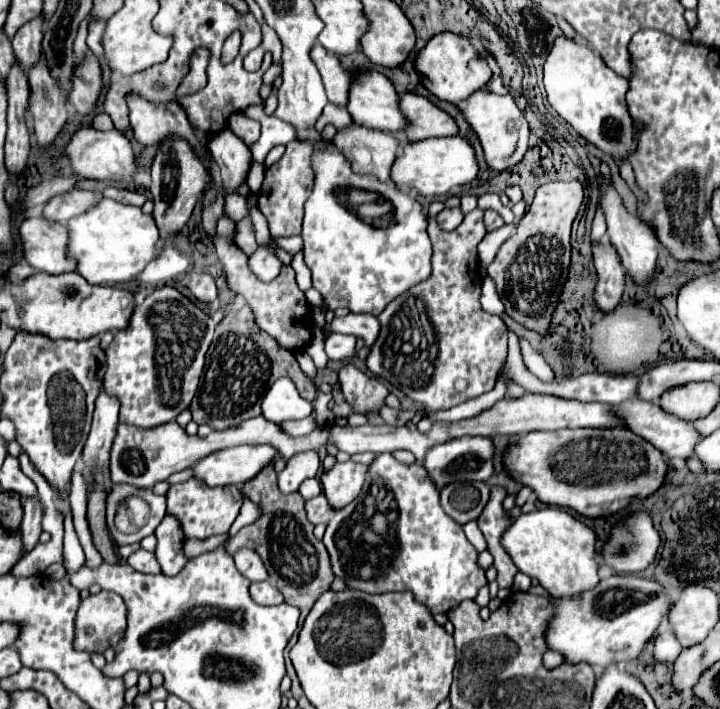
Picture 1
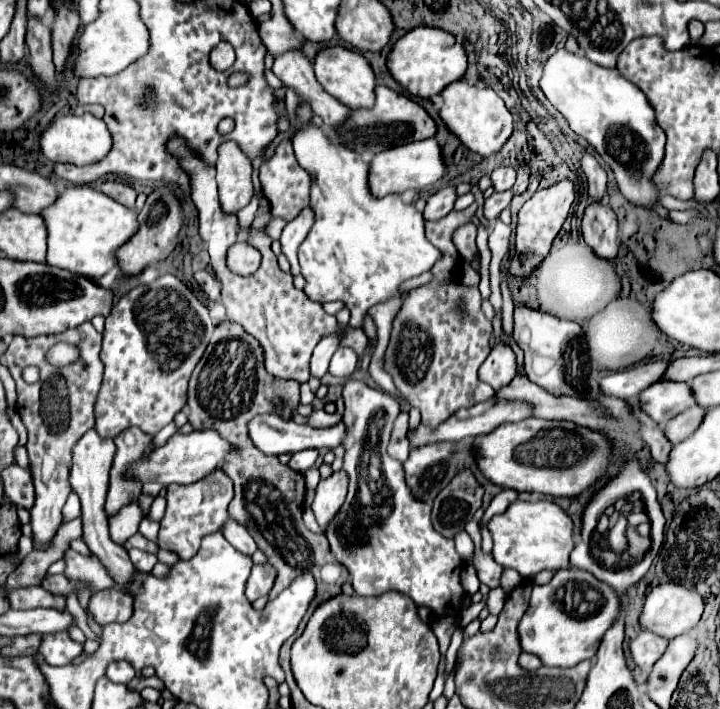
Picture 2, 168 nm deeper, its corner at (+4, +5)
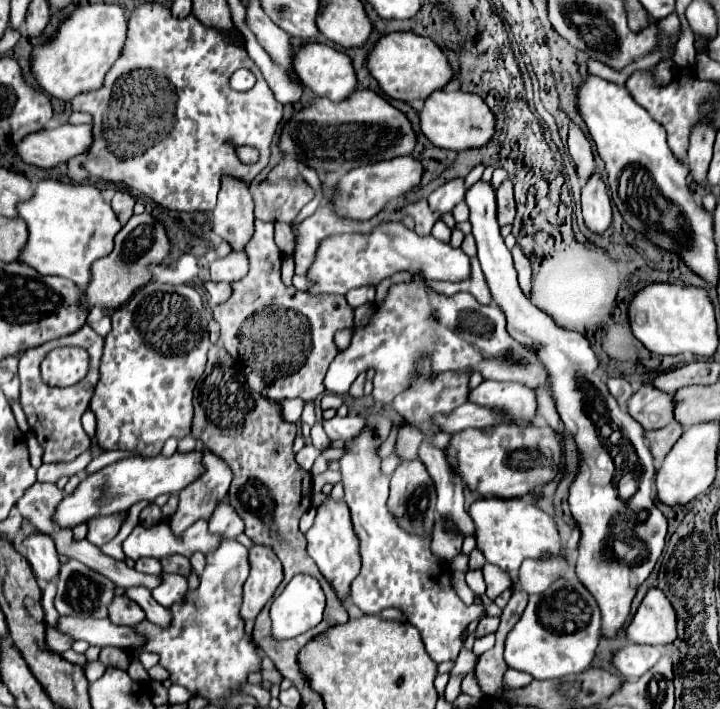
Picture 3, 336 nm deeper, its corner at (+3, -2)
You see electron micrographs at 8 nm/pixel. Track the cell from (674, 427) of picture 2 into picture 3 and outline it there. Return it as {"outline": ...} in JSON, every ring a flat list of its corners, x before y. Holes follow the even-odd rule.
{"outline":[[673,420,671,424,667,424,667,426,661,428,661,430,651,430,651,432,647,432,647,440,649,440,649,444,651,444,651,454,653,454,653,458,655,458,655,460,663,460,665,454,673,448,673,444,681,438,681,434,683,434,683,426,681,426,677,420]]}

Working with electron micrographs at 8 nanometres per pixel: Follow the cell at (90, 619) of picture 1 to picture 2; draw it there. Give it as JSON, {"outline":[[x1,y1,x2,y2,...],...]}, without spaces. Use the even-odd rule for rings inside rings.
{"outline":[[102,589,90,597,88,607,100,625,108,625,114,621,122,623,122,621,130,619,130,615,134,611,132,603,134,603,134,599,130,599,130,595,126,595,126,591]]}

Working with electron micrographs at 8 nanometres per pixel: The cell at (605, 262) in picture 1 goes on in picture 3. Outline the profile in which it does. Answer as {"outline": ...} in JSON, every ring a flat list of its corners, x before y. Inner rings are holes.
{"outline":[[597,172,583,186,581,204,583,204,583,220,587,228,595,234,605,234,613,222,613,206,607,188]]}

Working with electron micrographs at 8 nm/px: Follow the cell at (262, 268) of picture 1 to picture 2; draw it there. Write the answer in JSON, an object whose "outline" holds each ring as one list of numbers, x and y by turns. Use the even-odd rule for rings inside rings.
{"outline":[[246,241,234,243,226,253,226,263,236,275,252,275,260,267,260,251]]}

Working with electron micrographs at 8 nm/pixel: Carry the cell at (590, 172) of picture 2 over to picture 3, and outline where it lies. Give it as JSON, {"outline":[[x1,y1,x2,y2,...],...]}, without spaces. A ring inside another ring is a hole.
{"outline":[[569,124,569,154,575,160,577,166,577,176,581,180,581,184,585,184,593,172,595,172,595,160,593,160,593,152,589,146,589,140,585,138,585,134,581,132,579,126]]}

